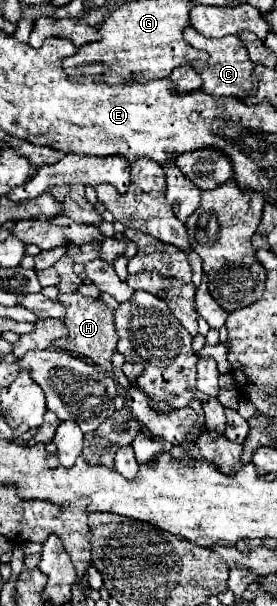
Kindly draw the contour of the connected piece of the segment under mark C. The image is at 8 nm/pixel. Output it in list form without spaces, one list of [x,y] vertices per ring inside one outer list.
[[[185,28],[185,40],[193,46],[193,48],[201,48],[209,54],[209,60],[197,60],[193,62],[193,68],[201,74],[203,78],[203,86],[201,90],[207,92],[209,96],[235,96],[235,98],[247,98],[247,96],[255,96],[257,94],[258,80],[253,74],[255,64],[251,62],[247,50],[243,48],[239,36],[225,36],[219,40],[213,38],[205,38],[201,36],[195,28]]]

